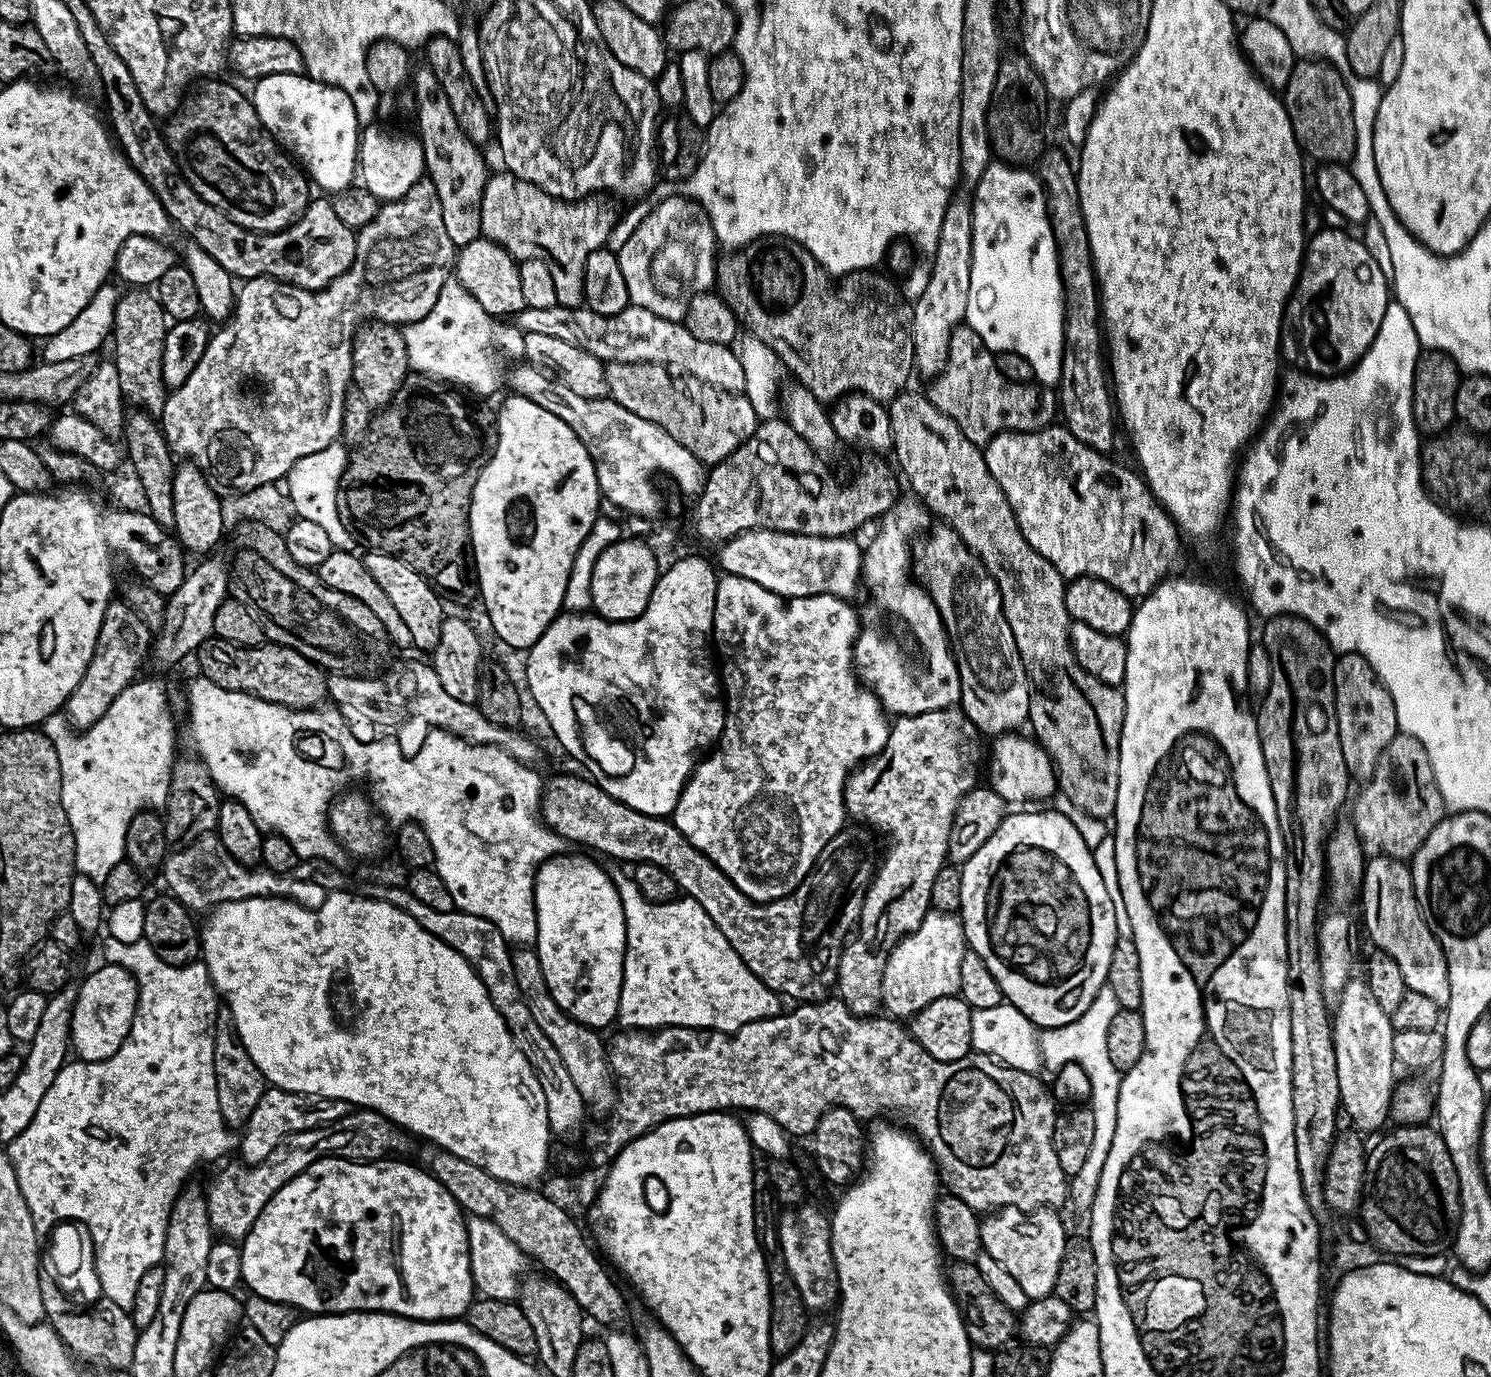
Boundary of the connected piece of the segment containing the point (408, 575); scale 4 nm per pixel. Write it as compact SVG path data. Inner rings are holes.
M372 550L367 554L369 556L363 557L366 570L374 577L374 582L378 582L378 586L382 586L382 590L386 590L386 598L390 598L390 602L394 602L394 610L398 610L402 622L406 622L406 627L410 629L411 647L413 649L421 648L424 654L431 653L440 641L442 622L446 618L444 604L440 601L441 593L429 584L426 577L418 574L418 570L414 570L406 562L385 552Z

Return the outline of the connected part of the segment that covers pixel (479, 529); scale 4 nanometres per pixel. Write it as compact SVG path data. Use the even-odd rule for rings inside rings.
M508 394L496 412L496 432L501 435L500 449L480 479L471 514L480 561L478 596L481 601L484 599L484 608L497 638L512 648L527 650L542 638L550 622L561 615L566 582L572 580L574 558L600 511L600 487L586 446L582 446L562 418L554 418L538 402Z

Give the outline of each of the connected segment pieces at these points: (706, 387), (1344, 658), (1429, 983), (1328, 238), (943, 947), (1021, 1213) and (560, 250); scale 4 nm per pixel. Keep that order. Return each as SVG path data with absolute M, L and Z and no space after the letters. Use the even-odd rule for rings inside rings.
M609 360L604 368L611 399L630 410L630 414L662 426L674 442L682 442L705 466L722 462L754 434L758 417L744 394L724 392L692 376L673 374L663 364Z
M1345 652L1337 655L1334 674L1334 694L1336 695L1336 717L1338 718L1338 743L1342 745L1342 759L1346 761L1346 770L1353 781L1369 780L1378 766L1378 758L1382 758L1382 750L1394 742L1400 732L1398 714L1394 710L1394 698L1390 698L1390 690L1378 678L1374 666L1366 662L1364 656L1357 652Z
M1373 855L1364 866L1363 892L1364 928L1373 940L1371 943L1398 962L1410 992L1447 1006L1450 1002L1450 970L1446 966L1446 954L1422 914L1411 867L1392 856Z
M1327 226L1320 229L1318 232L1311 233L1310 239L1307 241L1305 250L1304 250L1304 262L1300 265L1300 277L1296 279L1296 288L1292 292L1292 296L1288 300L1288 305L1284 308L1284 317L1282 318L1282 322L1280 323L1280 354L1281 357L1285 361L1288 360L1293 369L1299 370L1301 372L1310 372L1314 376L1338 376L1348 371L1349 368L1352 368L1354 365L1357 364L1357 362L1360 361L1362 358L1362 354L1366 354L1366 350L1371 346L1371 344L1374 342L1374 334L1378 334L1378 326L1382 322L1382 314L1386 314L1386 306L1390 302L1390 280L1389 277L1384 276L1382 269L1380 266L1378 266L1378 263L1374 260L1374 257L1372 254L1370 254L1370 251L1367 250L1366 246L1364 245L1363 241L1361 240L1361 237L1359 235L1354 234L1354 236L1351 236L1349 233L1350 231L1345 230L1343 228L1329 228Z
M929 910L918 928L905 936L903 940L899 940L892 948L891 954L888 955L886 970L882 974L883 1011L892 1018L911 1018L917 1016L926 1006L930 1006L930 1002L938 998L957 995L960 991L964 951L966 951L964 926L959 919L950 912Z
M1002 1208L981 1219L982 1251L990 1254L990 1258L995 1258L1001 1266L1006 1266L1008 1273L1017 1280L1018 1286L1022 1286L1029 1300L1046 1298L1056 1291L1058 1265L1062 1263L1066 1239L1060 1214L1051 1208Z
M507 170L489 175L486 190L482 194L481 233L487 239L502 246L516 261L525 259L524 252L524 220L536 224L535 259L546 262L550 266L550 274L554 278L554 294L556 302L562 308L579 308L584 304L582 278L584 263L594 250L605 247L609 243L608 235L616 224L616 212L607 204L607 199L595 195L582 200L559 200L546 194L538 186L520 180Z

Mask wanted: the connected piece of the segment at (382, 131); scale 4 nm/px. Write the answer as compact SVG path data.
M365 125L361 131L360 149L357 152L358 172L363 187L367 188L380 202L404 197L423 179L426 169L424 151L415 135L408 135L378 125Z

